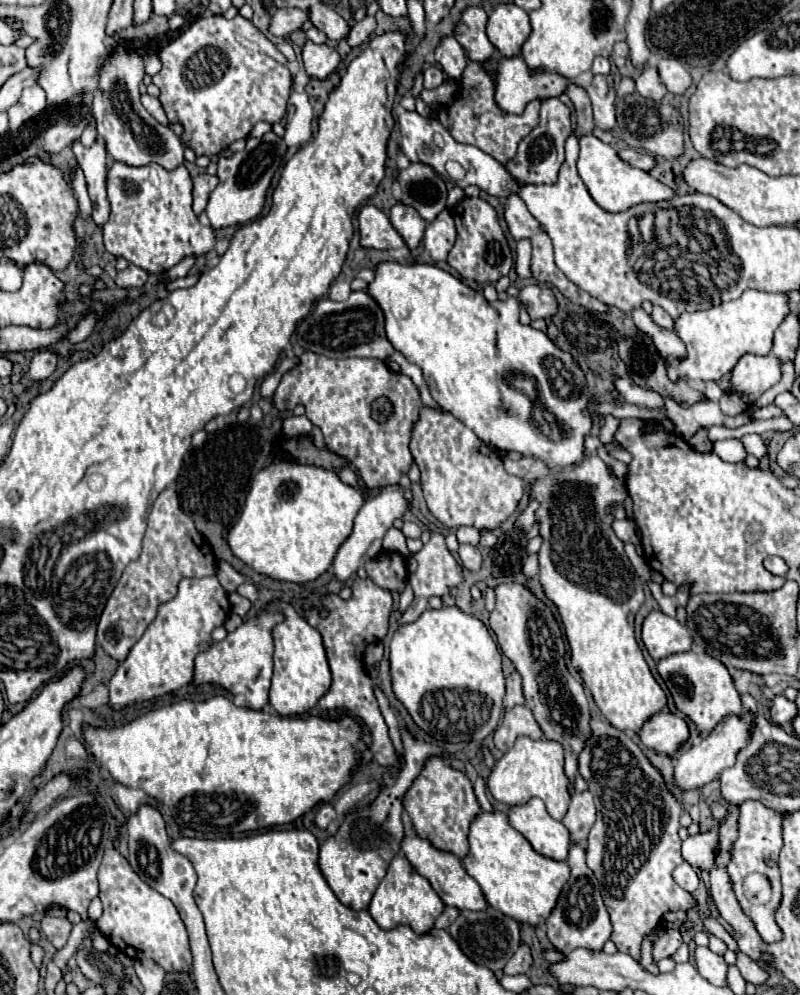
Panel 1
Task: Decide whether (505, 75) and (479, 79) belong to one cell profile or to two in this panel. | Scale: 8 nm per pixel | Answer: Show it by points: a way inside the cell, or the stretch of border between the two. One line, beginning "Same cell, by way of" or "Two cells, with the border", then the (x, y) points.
Two cells, with the border (490, 61), (486, 65), (486, 69), (490, 73), (494, 73), (496, 103), (506, 113), (516, 114)

